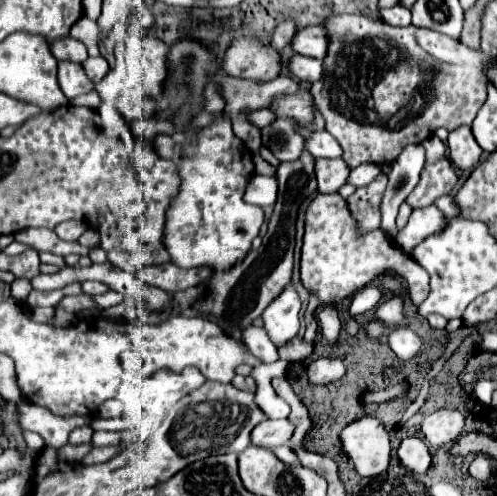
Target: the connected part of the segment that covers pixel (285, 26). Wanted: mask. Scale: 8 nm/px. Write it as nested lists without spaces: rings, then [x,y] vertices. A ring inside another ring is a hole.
[[[285,19],[283,23],[277,25],[277,29],[273,31],[273,37],[271,37],[273,47],[283,53],[285,61],[289,61],[289,57],[295,55],[293,47],[289,45],[289,41],[293,39],[293,33],[297,33],[297,23],[293,19]]]

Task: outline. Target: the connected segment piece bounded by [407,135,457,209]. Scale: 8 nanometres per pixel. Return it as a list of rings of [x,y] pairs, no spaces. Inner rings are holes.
[[[433,135],[423,141],[423,147],[427,151],[427,161],[421,173],[421,181],[407,197],[411,209],[423,209],[433,205],[435,199],[443,195],[451,195],[453,187],[457,185],[455,169],[447,159],[447,149],[441,143],[441,139]]]

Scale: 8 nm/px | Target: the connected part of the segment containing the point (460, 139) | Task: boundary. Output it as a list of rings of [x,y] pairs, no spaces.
[[[459,127],[449,133],[449,159],[461,171],[473,169],[481,159],[481,147],[477,145],[475,137],[471,135],[471,127]]]

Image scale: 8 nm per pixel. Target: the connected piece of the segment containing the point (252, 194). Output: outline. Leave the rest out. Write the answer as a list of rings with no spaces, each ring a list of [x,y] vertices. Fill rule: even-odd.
[[[253,175],[249,179],[249,185],[245,189],[245,201],[251,205],[267,207],[273,205],[277,197],[277,181],[273,177],[263,177],[263,175]]]

